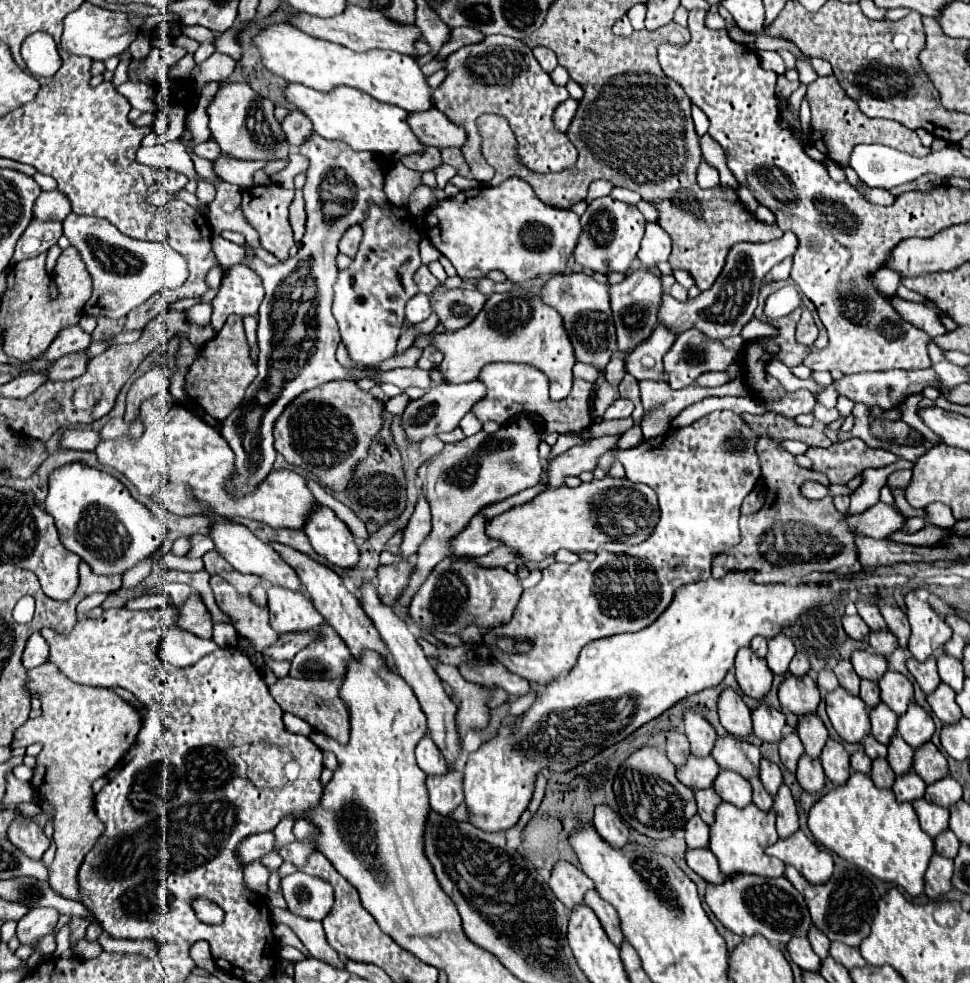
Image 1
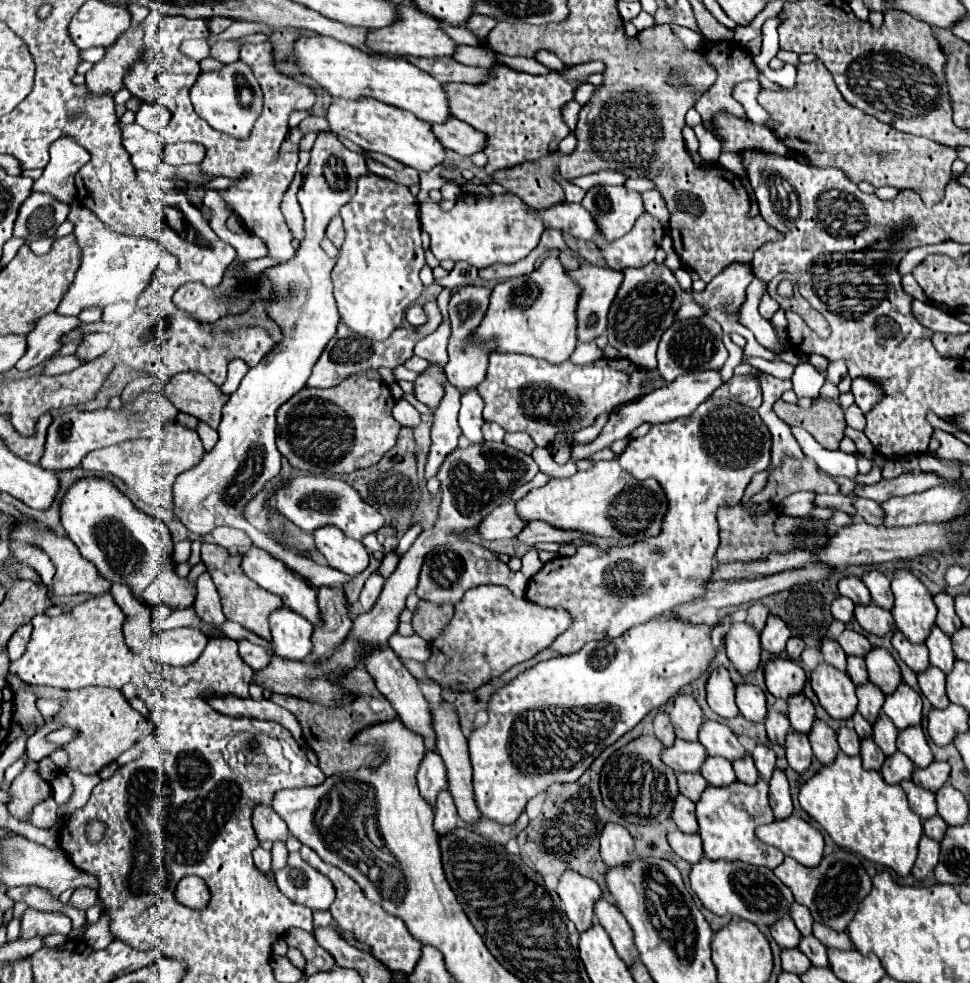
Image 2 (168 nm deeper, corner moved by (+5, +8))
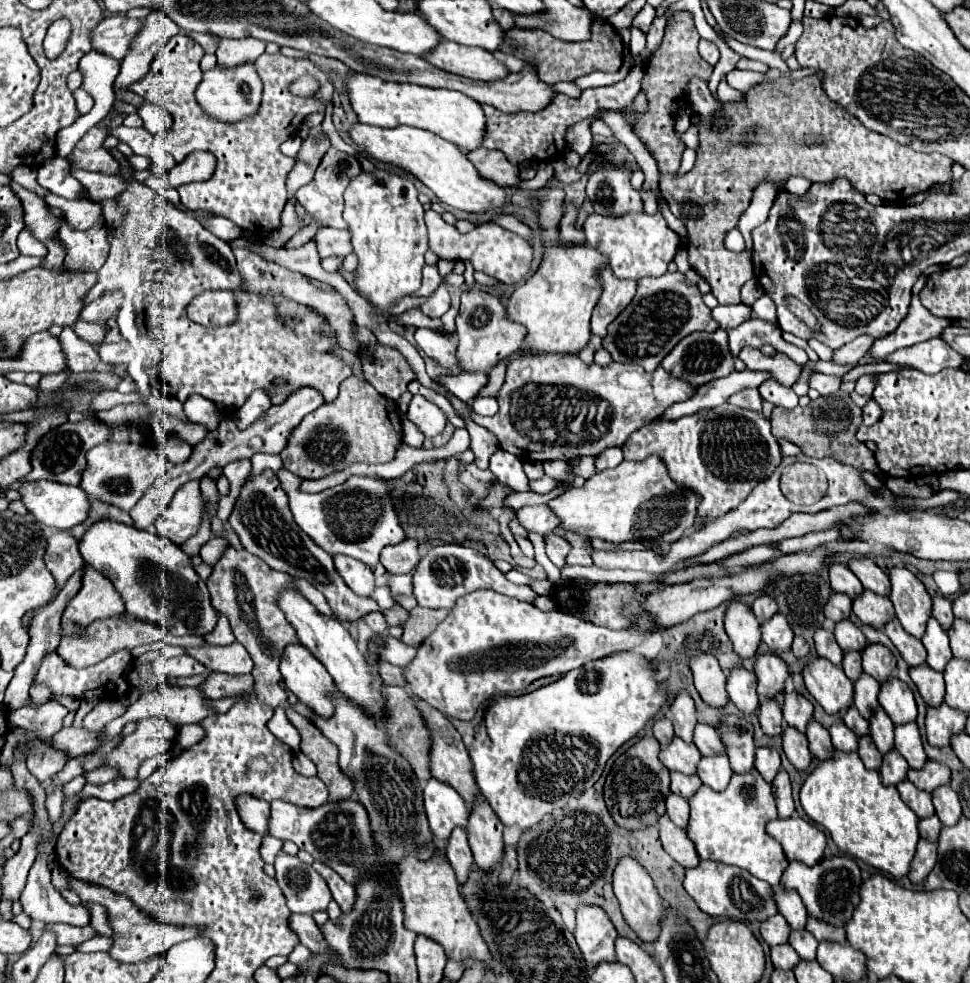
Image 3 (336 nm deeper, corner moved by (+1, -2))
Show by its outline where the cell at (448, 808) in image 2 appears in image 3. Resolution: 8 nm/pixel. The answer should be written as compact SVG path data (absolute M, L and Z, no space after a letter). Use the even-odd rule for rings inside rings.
M458 826L458 828L452 830L452 834L448 838L448 844L446 844L446 856L448 856L448 862L450 862L452 870L458 876L458 882L464 884L464 880L468 878L468 868L472 868L472 864L474 864L464 828Z

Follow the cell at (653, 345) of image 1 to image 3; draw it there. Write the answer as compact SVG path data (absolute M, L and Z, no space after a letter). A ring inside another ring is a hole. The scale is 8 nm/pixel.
M742 302L736 306L716 306L712 310L712 316L724 330L730 330L730 328L738 328L742 322L752 318L752 306Z

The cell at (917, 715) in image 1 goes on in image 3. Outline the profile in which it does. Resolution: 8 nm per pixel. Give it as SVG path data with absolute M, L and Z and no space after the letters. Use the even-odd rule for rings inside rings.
M892 678L890 682L882 684L878 700L896 726L916 722L916 716L918 716L916 700L914 700L912 690L902 680Z

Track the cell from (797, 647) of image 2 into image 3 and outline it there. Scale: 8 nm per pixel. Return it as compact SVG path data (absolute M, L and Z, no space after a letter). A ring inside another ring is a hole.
M796 636L796 638L794 638L794 644L792 644L792 654L794 654L798 660L804 660L804 658L808 656L808 652L810 652L810 646L806 644L806 640L800 638L800 636Z

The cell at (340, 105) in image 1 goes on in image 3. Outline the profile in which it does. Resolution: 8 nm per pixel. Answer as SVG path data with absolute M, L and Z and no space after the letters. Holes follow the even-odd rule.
M356 122L350 126L348 134L352 142L358 148L362 148L368 156L416 176L424 186L428 186L442 202L446 202L452 208L460 208L466 212L484 212L490 206L500 208L502 204L508 202L508 196L504 194L504 190L480 178L472 162L458 146L450 144L448 140L432 132L426 132L414 126L380 128L380 126L368 126L368 124Z

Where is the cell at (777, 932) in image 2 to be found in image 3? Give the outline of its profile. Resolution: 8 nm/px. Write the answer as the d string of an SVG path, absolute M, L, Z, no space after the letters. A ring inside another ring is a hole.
M782 914L772 916L772 920L766 920L766 922L762 922L762 926L760 926L760 934L762 934L762 938L764 938L770 946L788 944L790 932L792 932L792 928L788 928L788 922L784 920Z

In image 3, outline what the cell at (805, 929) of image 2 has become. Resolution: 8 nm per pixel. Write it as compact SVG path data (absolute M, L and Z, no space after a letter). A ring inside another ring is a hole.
M776 886L774 892L776 892L776 904L780 908L780 914L788 920L792 930L804 930L808 914L806 914L806 908L804 908L800 896L796 892L782 890L780 886Z

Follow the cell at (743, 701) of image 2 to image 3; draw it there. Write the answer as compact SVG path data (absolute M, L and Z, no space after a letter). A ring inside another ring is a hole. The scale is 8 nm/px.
M734 668L728 674L728 696L742 714L756 714L760 708L760 698L756 694L756 676L744 668Z

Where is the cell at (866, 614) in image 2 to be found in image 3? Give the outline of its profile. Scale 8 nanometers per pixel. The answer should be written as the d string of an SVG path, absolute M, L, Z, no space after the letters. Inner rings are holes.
M868 590L852 602L852 610L862 624L872 628L884 628L894 618L894 608L890 598L876 596L874 592Z

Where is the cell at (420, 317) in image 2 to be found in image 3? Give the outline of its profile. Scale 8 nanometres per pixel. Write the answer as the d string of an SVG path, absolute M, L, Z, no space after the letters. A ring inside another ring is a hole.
M418 328L414 332L414 338L416 338L416 344L440 366L444 366L446 370L456 368L456 342L454 340L448 340L446 336L430 328Z

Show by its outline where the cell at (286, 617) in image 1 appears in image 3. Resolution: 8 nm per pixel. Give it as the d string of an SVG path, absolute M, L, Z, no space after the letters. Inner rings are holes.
M286 644L280 660L280 672L286 686L300 702L322 716L332 716L332 704L328 700L328 692L334 692L332 676L328 676L324 664L320 664L304 644Z

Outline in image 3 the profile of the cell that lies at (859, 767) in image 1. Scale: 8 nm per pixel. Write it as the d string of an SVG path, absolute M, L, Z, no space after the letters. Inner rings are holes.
M834 724L830 728L832 744L840 752L858 752L858 738L852 730L848 730L844 724Z

